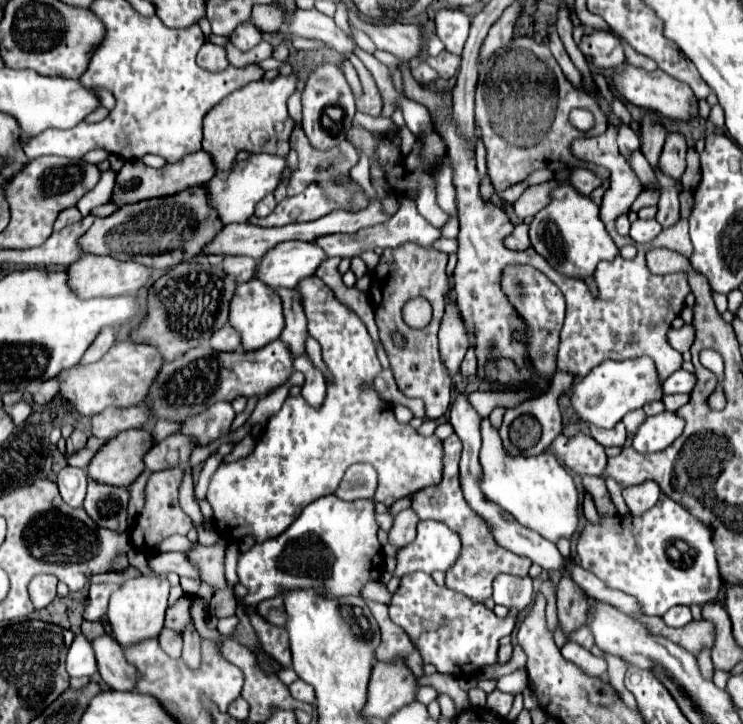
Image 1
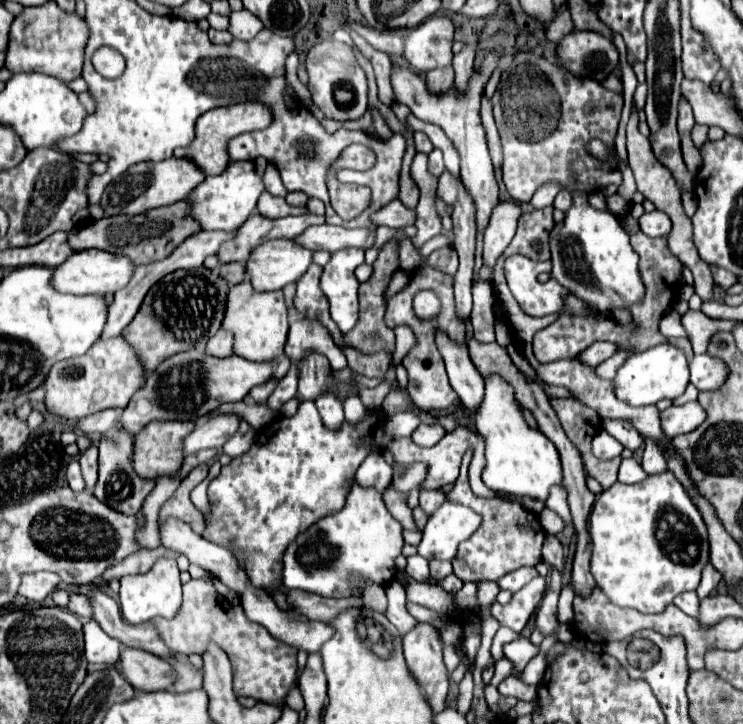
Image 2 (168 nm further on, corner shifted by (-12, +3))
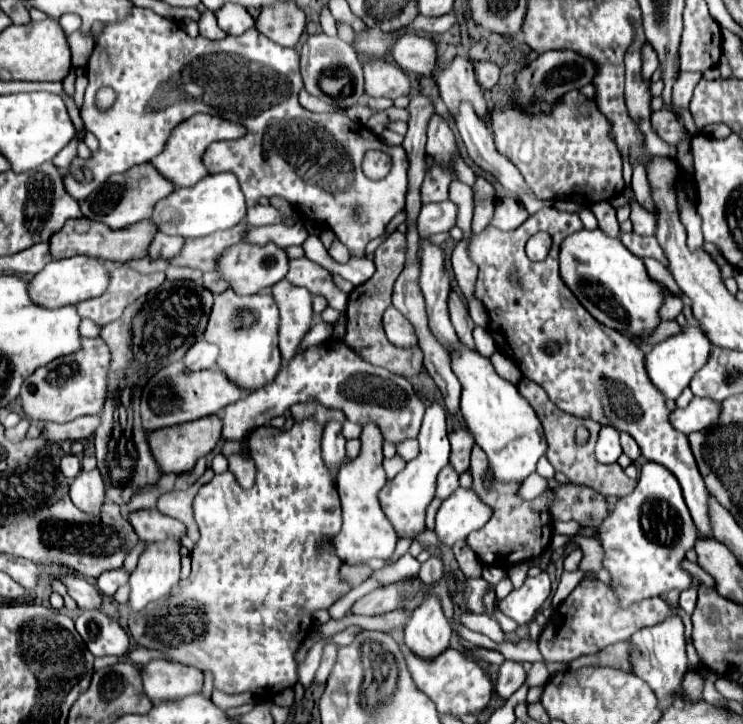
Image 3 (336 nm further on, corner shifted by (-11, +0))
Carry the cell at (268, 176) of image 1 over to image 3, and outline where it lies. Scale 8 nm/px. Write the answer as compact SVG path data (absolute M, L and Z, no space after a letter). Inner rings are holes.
M217 173L207 175L195 183L195 187L179 187L167 199L161 199L151 215L159 233L165 235L179 235L179 237L205 237L215 231L231 229L239 223L247 213L245 197L239 189L239 181L233 173Z

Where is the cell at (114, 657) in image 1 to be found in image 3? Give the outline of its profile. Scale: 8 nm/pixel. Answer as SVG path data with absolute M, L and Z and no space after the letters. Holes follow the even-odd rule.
M155 659L143 667L145 695L157 701L177 701L203 689L203 671L175 661Z

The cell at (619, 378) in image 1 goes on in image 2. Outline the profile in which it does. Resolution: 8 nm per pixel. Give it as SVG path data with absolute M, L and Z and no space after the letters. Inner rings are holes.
M660 344L646 352L630 356L626 360L626 364L620 366L620 370L614 378L614 392L616 392L618 400L622 400L634 408L650 406L664 398L674 400L680 394L684 394L686 386L688 386L688 362L686 362L686 356L672 344Z

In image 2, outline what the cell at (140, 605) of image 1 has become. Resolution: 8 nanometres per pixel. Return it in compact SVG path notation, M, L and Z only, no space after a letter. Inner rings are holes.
M160 558L146 574L124 576L120 578L120 612L128 624L142 624L156 616L174 618L180 612L182 604L182 588L180 588L180 572L176 560Z

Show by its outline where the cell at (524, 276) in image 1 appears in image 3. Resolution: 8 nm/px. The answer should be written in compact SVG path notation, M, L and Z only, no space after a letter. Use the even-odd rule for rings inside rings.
M543 207L515 231L499 231L489 225L481 233L471 235L467 245L469 259L479 267L473 295L483 303L489 315L487 331L497 349L511 357L527 379L541 385L561 411L575 417L591 417L601 425L613 425L617 431L629 433L647 461L667 467L679 479L699 535L709 537L707 487L697 469L687 435L671 427L671 411L665 405L663 395L651 387L651 379L647 379L643 349L629 337L605 329L605 325L601 325L593 315L587 315L575 295L567 291L567 285L559 275L559 245L567 235L579 229L583 229L583 223L577 213ZM537 231L547 231L553 237L553 247L547 259L539 263L529 261L525 255L525 241ZM511 273L517 275L517 281L511 281ZM549 341L560 345L555 355L547 353ZM605 381L613 387L613 393L609 389L609 395Z

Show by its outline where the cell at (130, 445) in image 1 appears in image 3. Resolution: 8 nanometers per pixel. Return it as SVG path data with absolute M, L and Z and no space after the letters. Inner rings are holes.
M209 415L207 419L197 419L195 423L181 423L179 427L167 427L159 431L149 433L149 445L151 453L157 459L163 473L183 473L191 471L197 463L197 459L209 455L215 445L219 443L219 427L223 427L223 421L219 415Z

